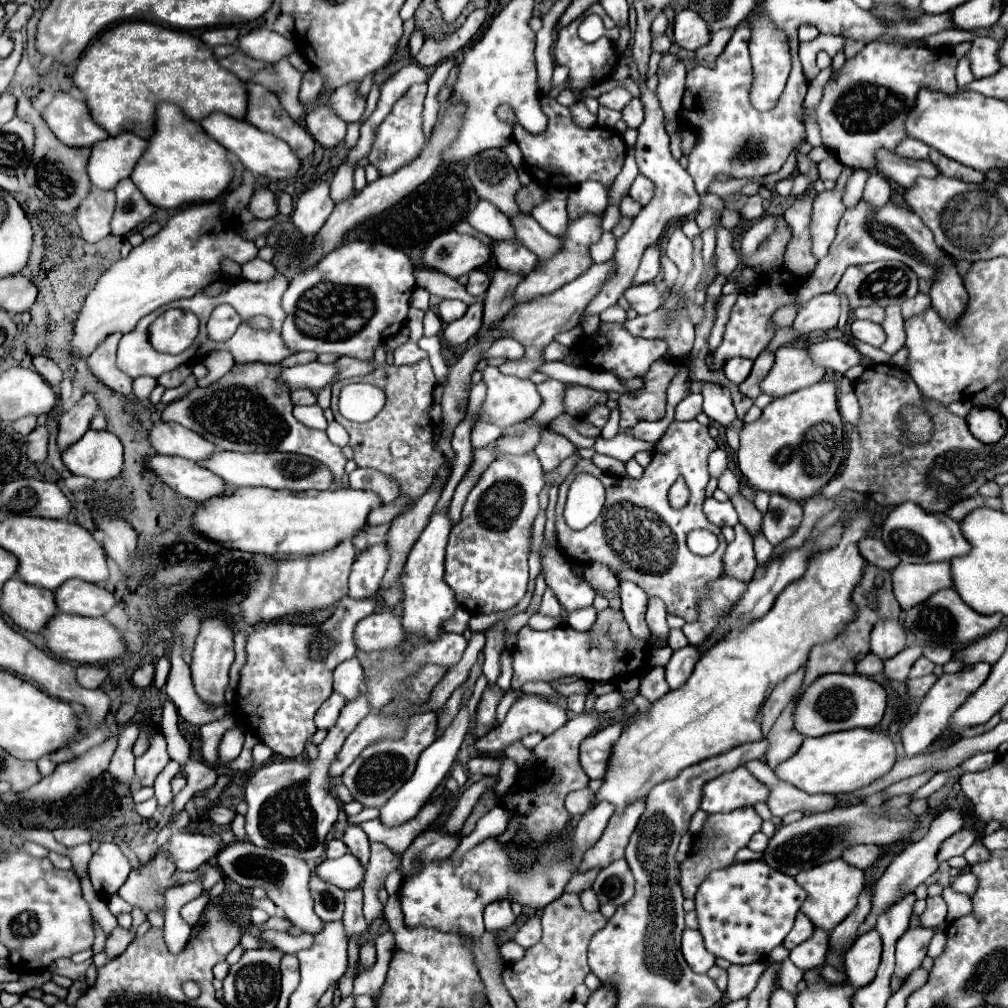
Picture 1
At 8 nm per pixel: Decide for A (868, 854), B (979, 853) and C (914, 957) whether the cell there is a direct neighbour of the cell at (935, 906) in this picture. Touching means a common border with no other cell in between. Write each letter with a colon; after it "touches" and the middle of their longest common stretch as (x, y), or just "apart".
A: apart
B: apart
C: touches (927, 927)

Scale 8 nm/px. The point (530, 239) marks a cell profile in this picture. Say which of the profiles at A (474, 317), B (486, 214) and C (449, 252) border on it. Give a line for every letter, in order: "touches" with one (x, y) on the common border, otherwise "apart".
A: apart
B: touches (512, 228)
C: apart

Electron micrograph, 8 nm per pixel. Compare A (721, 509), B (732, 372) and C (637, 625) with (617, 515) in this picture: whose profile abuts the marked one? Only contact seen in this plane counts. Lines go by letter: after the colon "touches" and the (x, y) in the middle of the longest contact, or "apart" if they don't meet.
A: touches (707, 518)
B: apart
C: touches (636, 584)

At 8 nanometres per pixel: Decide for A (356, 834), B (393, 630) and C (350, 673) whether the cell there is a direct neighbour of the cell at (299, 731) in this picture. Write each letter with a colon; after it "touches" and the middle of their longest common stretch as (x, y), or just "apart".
A: apart
B: touches (355, 627)
C: touches (335, 667)

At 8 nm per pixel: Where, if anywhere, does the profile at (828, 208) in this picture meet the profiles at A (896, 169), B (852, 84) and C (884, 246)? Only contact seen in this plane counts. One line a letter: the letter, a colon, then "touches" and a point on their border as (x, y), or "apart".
A: apart
B: touches (849, 166)
C: touches (835, 236)

